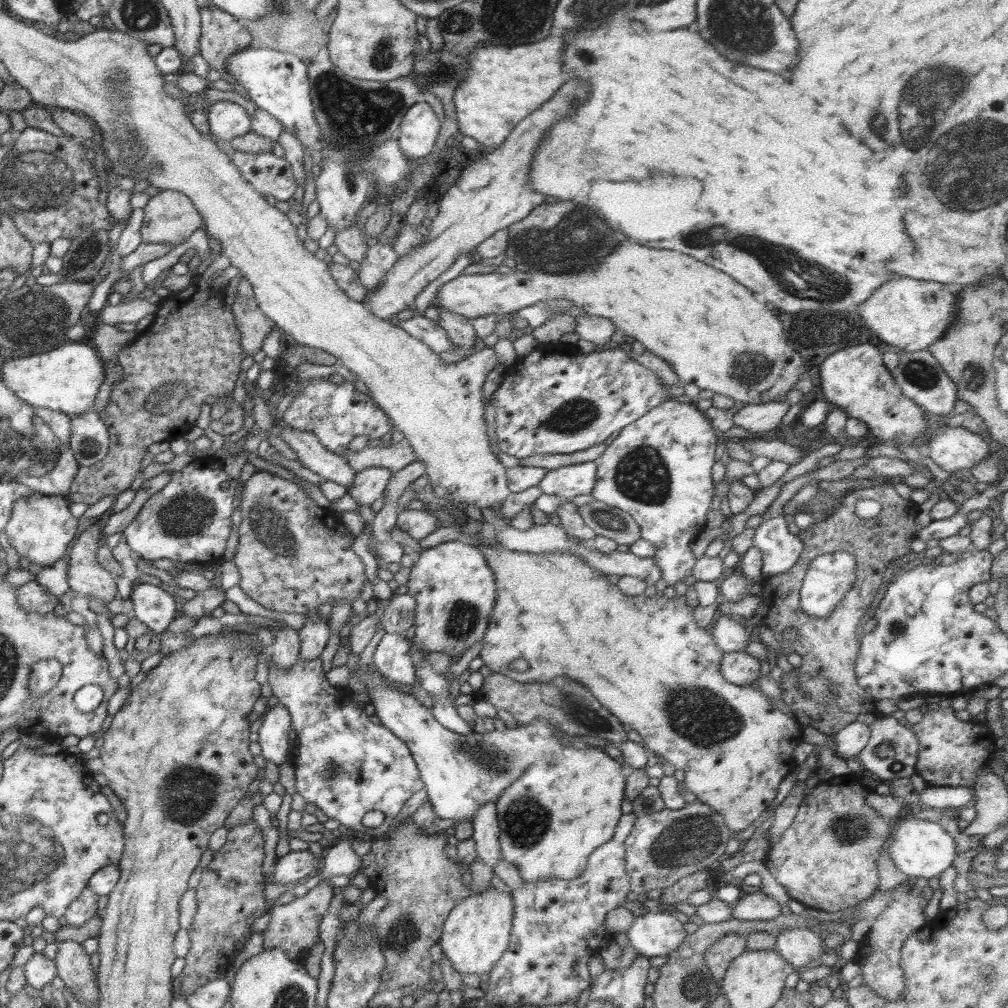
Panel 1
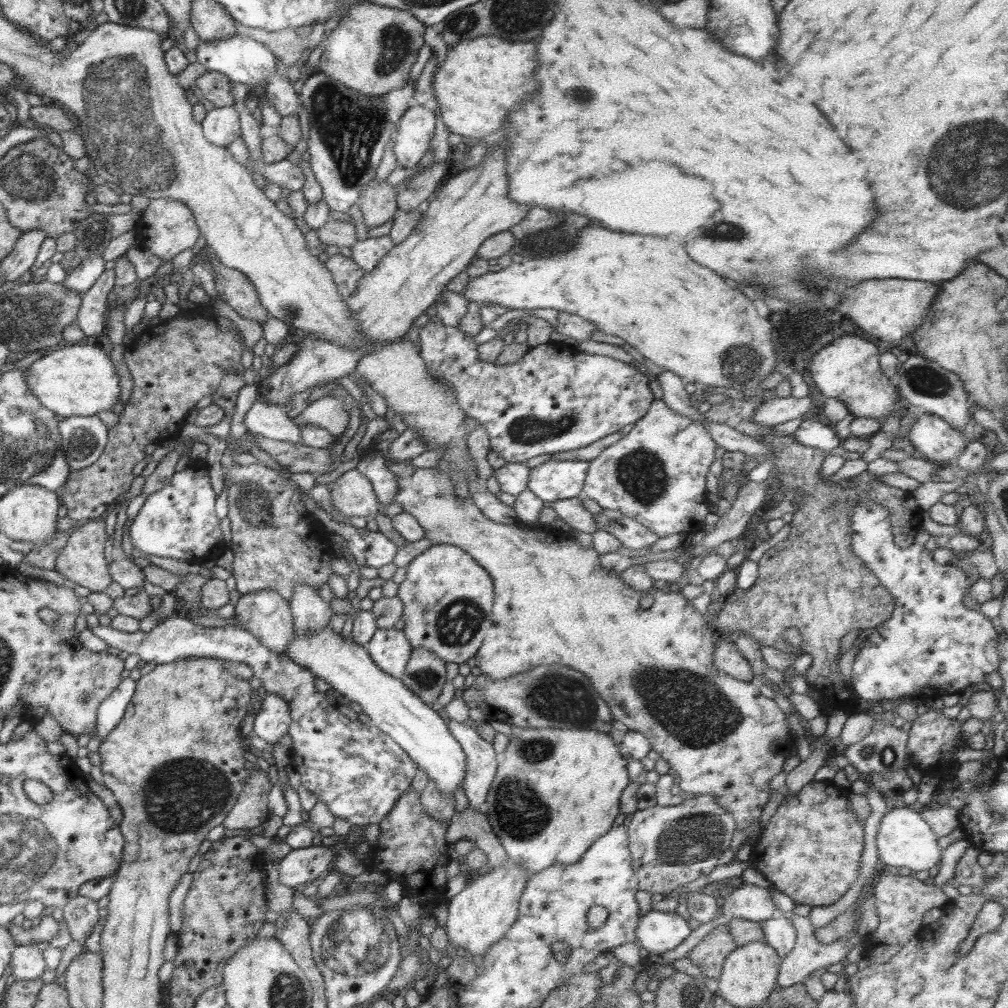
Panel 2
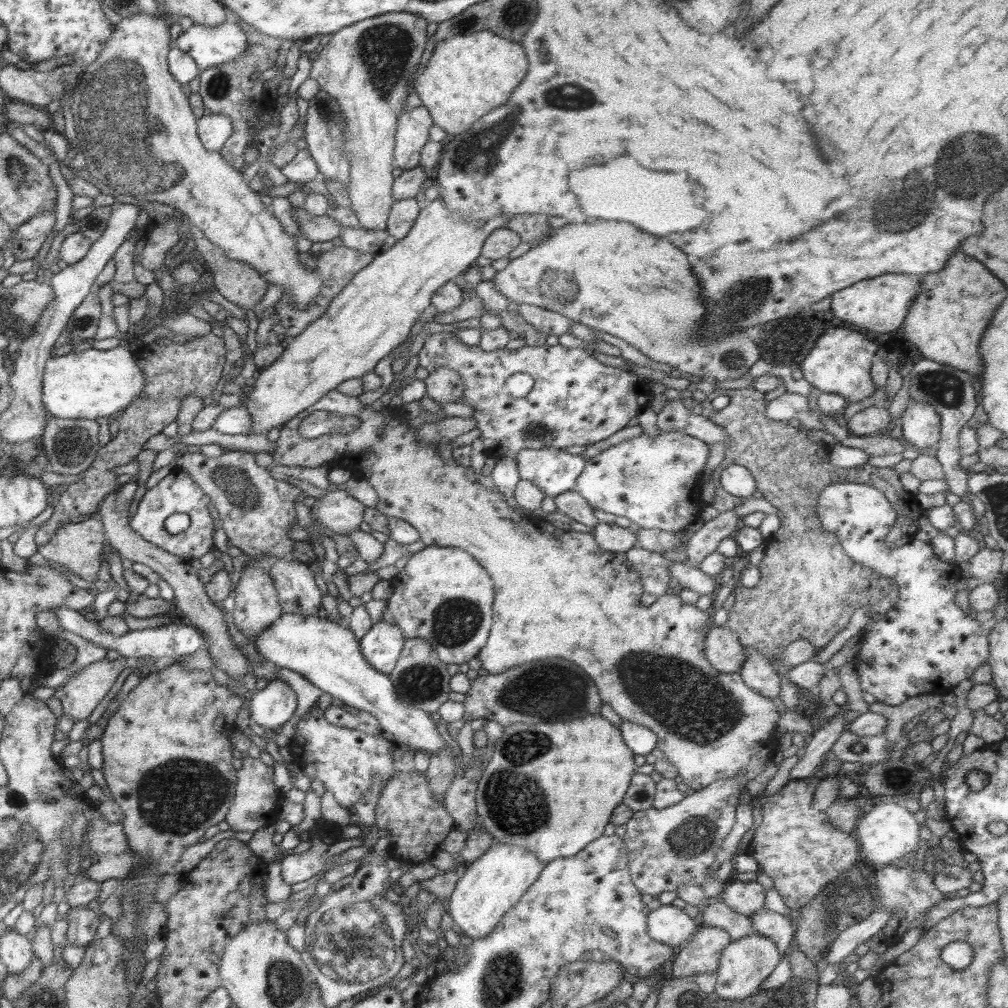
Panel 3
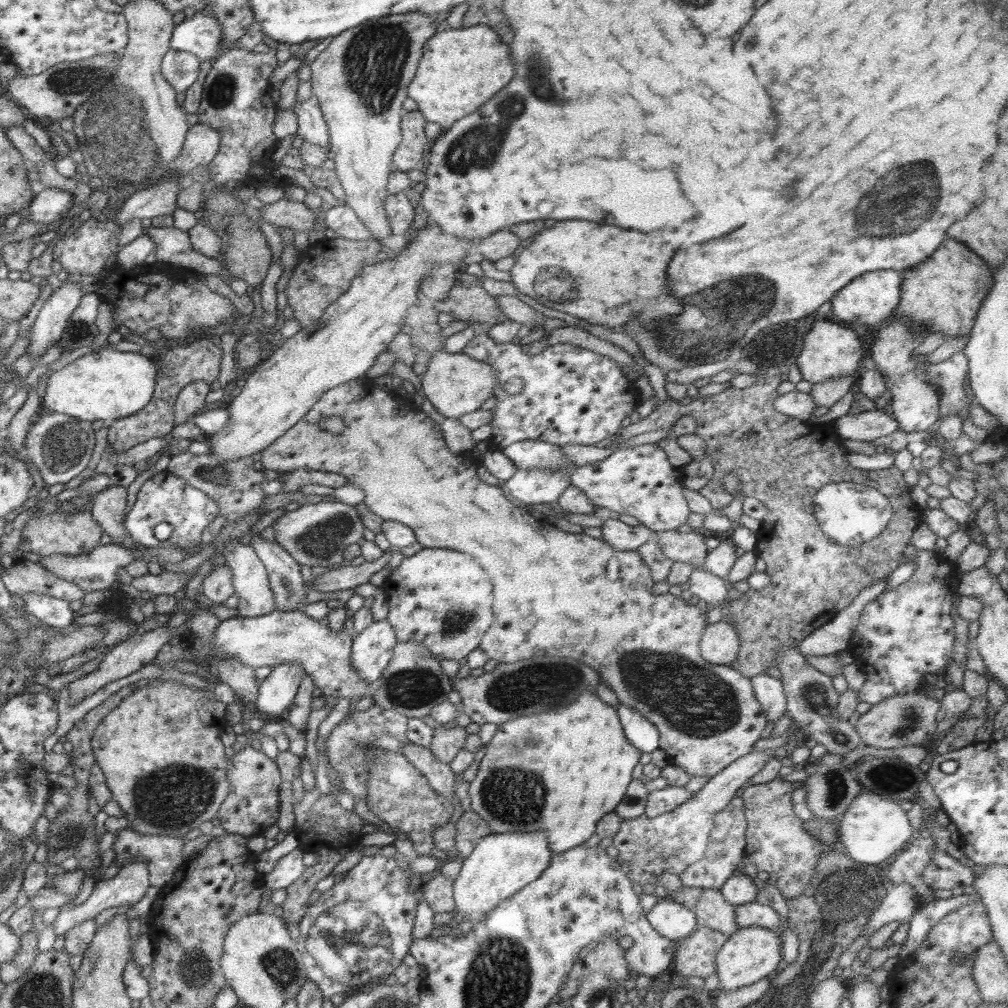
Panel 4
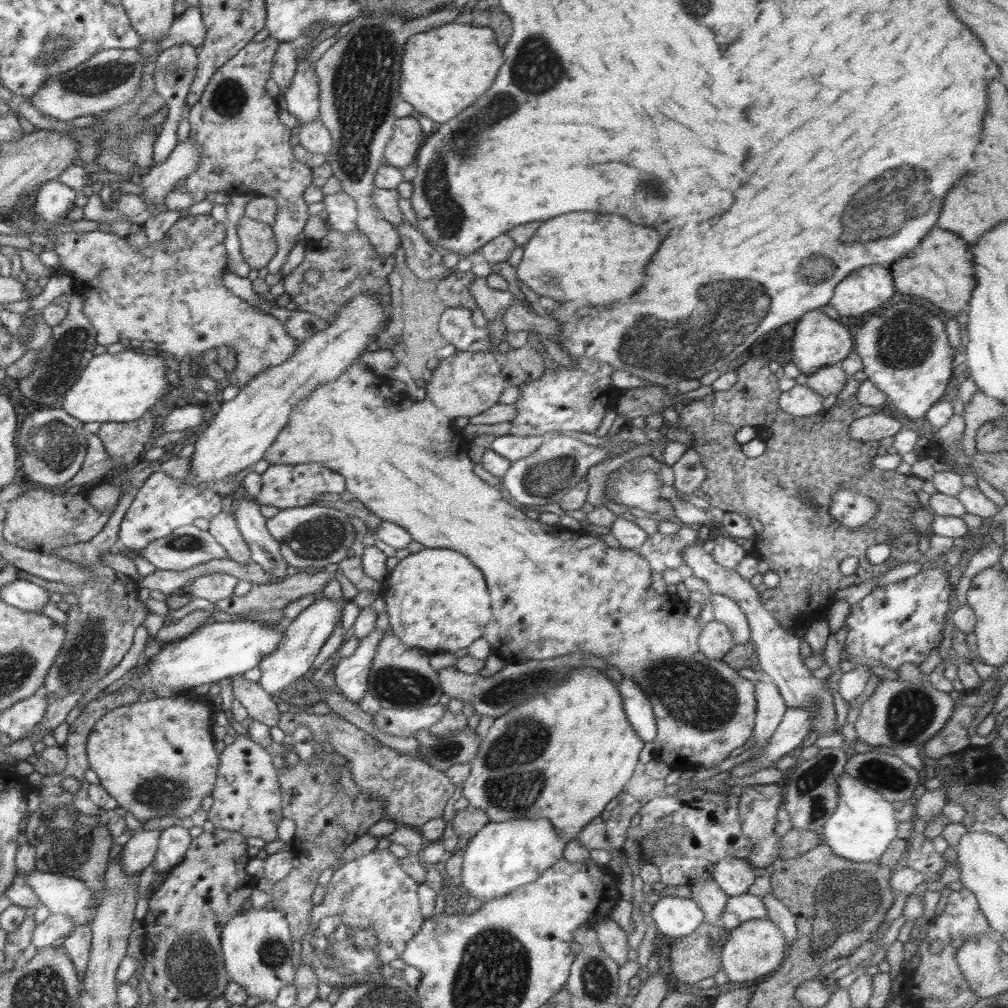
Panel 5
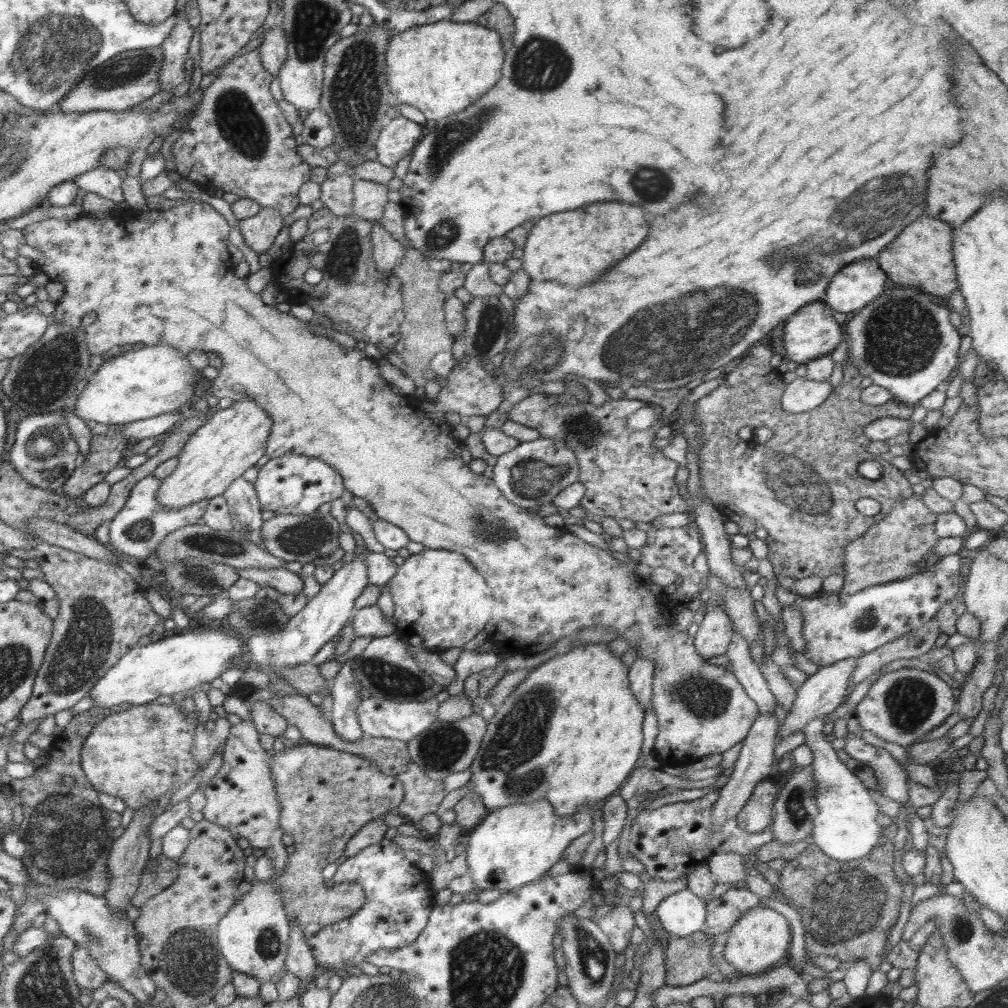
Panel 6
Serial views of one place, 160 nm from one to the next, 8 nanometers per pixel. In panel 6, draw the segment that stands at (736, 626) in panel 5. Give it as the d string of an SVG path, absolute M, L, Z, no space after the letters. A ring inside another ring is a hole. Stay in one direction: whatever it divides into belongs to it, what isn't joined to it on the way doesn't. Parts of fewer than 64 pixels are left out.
M734 630L725 655L732 663L730 669L734 676L744 687L746 694L757 704L759 714L769 714L774 712L777 701L769 689L765 676L750 655L749 644L750 642Z

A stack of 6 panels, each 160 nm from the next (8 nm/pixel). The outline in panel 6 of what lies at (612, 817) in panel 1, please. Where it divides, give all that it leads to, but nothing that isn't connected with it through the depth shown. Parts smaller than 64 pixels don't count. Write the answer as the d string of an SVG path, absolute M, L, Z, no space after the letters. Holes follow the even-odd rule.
M608 644L578 645L530 671L496 709L487 725L480 750L468 768L471 780L447 793L440 803L440 812L452 808L468 791L474 791L482 797L488 811L546 799L558 816L565 817L582 805L594 806L620 789L635 770L641 753L645 712L630 690L629 669L621 658L610 653Z

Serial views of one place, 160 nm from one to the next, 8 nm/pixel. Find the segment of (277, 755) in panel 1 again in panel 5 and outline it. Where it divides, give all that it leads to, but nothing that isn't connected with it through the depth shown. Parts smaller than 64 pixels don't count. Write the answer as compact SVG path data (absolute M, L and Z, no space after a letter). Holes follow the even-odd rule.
M322 597L303 609L295 619L286 621L285 631L283 632L285 637L277 644L274 654L266 656L258 667L261 671L259 685L271 697L284 697L282 690L290 686L298 678L302 678L310 670L320 649L324 646L327 638L330 638L331 633L339 623L344 605L344 601L339 603L338 601Z

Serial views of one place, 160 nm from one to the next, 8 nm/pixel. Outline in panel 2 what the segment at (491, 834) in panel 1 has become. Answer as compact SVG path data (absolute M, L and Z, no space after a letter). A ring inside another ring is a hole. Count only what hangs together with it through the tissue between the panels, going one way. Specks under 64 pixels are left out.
M451 720L450 732L461 744L467 758L467 771L463 780L469 806L486 814L485 800L497 771L497 754L492 743L486 742L467 722Z

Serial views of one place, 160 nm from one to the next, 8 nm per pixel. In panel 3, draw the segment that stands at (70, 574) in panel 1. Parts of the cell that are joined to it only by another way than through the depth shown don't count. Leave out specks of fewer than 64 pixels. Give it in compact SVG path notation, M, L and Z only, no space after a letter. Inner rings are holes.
M91 518L76 524L66 524L66 526L60 526L60 528L54 532L54 535L56 536L48 539L48 542L37 547L37 551L40 552L46 560L58 562L58 564L75 572L84 580L90 582L92 582L92 580L98 580L96 572L100 570L102 552L107 540L102 522Z

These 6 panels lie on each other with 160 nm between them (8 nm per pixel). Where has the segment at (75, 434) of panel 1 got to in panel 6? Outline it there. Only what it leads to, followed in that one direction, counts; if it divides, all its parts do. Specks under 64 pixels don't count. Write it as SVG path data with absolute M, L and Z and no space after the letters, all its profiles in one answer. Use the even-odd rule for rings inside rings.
M62 413L36 414L24 418L18 424L12 450L6 453L8 463L26 482L56 492L76 470L80 456L78 444L72 439L72 431L68 429Z

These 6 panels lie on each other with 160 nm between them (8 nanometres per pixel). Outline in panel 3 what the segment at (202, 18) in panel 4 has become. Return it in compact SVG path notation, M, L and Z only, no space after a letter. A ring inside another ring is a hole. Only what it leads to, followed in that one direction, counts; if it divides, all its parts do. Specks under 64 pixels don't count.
M224 21L214 28L193 24L174 44L189 54L200 70L237 59L248 52L250 42L236 23Z

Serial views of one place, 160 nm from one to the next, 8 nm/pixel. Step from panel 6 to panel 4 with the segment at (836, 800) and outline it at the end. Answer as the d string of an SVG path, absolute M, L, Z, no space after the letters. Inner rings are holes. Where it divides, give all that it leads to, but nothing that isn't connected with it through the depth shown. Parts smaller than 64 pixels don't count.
M863 788L838 818L838 847L845 855L862 864L884 864L900 853L917 836L908 821L902 804L891 801Z

